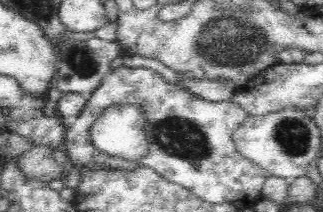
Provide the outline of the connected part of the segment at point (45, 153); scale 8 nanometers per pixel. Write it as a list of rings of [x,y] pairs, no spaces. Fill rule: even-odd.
[[[35,144],[25,151],[16,161],[17,169],[29,180],[49,183],[63,176],[63,165],[59,165],[52,157],[49,147]]]

